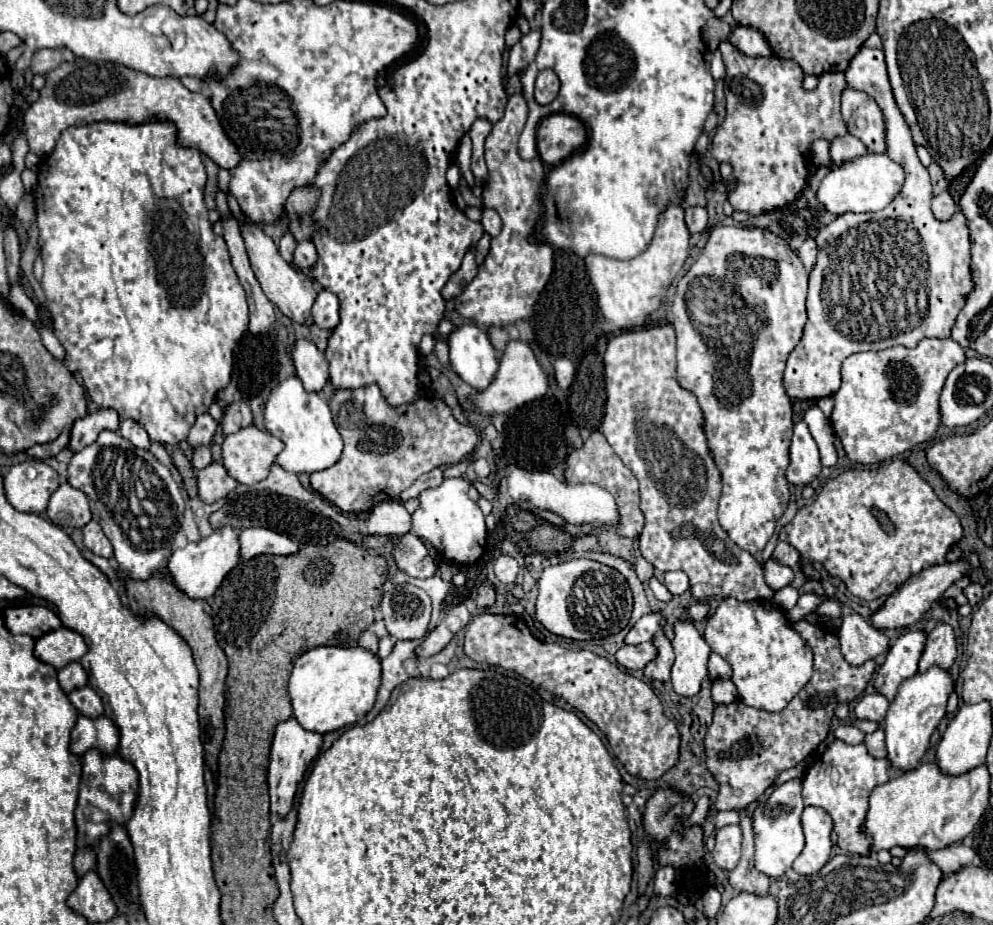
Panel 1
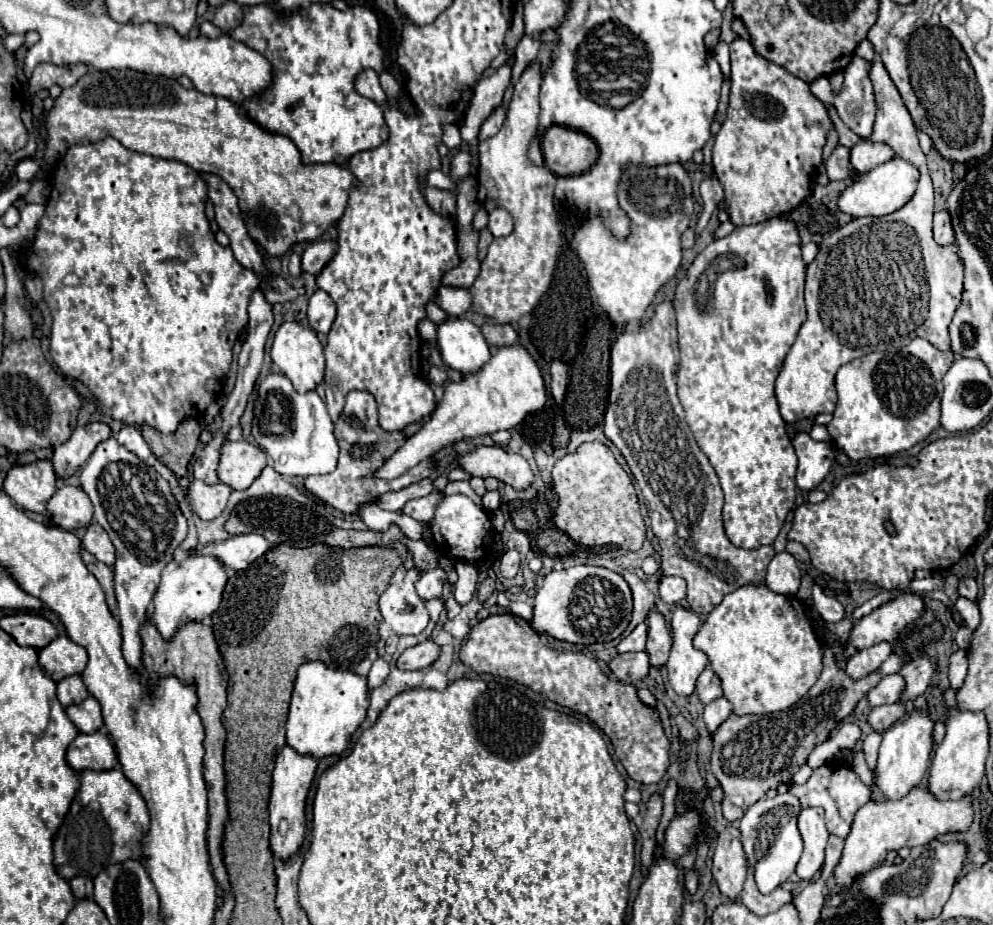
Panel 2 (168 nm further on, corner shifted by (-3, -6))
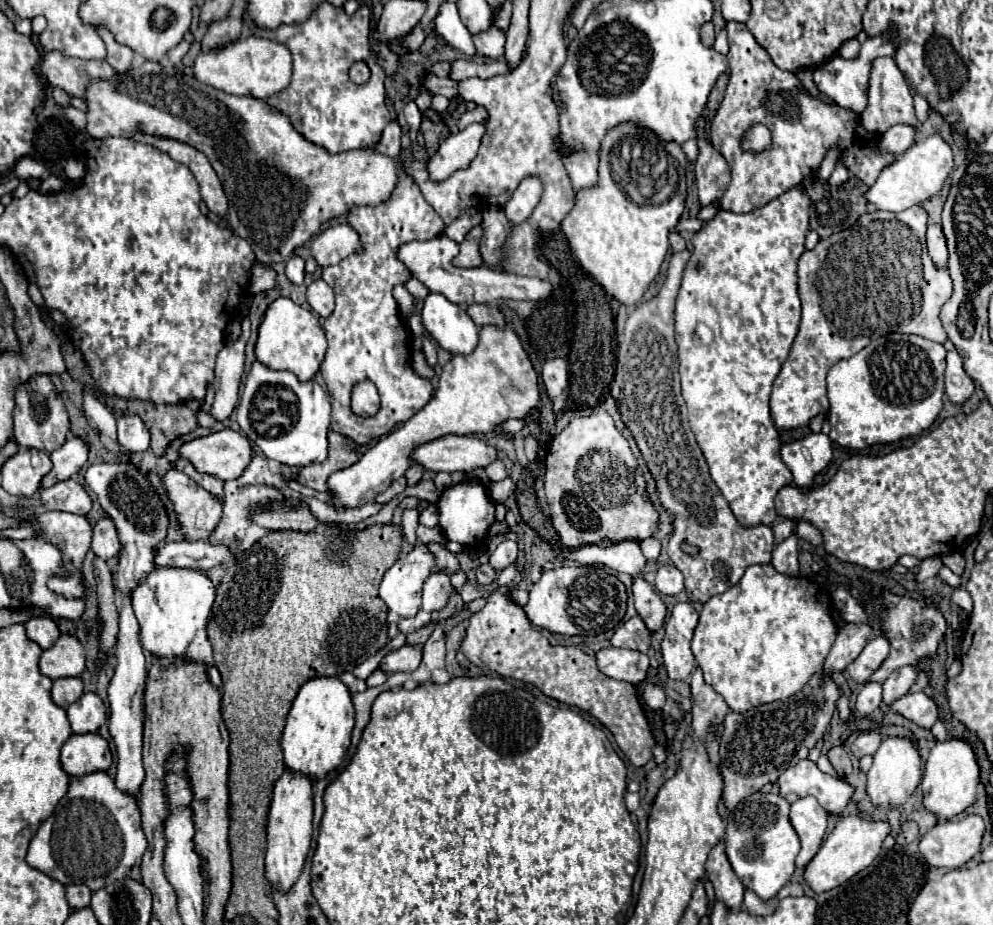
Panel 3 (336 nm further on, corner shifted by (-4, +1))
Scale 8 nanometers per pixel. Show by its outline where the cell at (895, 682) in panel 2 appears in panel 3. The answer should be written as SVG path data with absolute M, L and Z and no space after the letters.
M869 683L865 687L861 687L857 699L855 699L855 707L851 711L851 719L859 721L867 715L871 715L881 703L881 685L879 683Z

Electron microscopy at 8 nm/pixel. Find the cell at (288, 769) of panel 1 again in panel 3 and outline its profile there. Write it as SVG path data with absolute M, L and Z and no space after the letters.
M285 771L275 783L269 821L267 821L267 853L265 853L265 877L279 891L289 891L301 875L303 863L311 847L311 819L313 819L313 793L311 781L293 771Z

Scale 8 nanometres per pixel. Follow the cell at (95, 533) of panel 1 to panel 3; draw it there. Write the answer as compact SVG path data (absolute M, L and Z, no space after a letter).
M109 517L95 523L91 549L103 561L109 561L119 553L121 543L119 543L119 537L117 537L117 529L115 529L115 525L113 525L113 521Z

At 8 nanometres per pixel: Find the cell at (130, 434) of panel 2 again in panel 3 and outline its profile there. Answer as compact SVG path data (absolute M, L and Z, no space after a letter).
M123 415L117 419L119 443L129 451L147 451L149 449L149 429L139 415Z

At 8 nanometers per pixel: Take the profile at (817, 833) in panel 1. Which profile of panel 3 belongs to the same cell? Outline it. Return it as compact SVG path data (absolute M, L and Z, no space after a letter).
M803 797L791 805L789 821L801 841L797 867L805 867L823 843L827 829L827 811L817 803L815 797Z

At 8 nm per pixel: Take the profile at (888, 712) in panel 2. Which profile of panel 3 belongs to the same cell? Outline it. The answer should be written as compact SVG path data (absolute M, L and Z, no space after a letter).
M907 693L897 699L891 709L925 729L931 729L937 721L937 705L925 693Z

